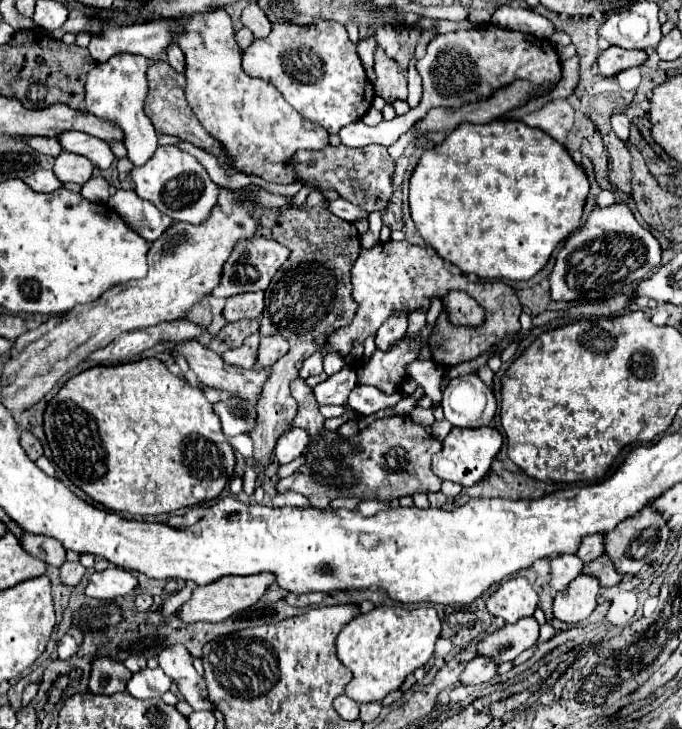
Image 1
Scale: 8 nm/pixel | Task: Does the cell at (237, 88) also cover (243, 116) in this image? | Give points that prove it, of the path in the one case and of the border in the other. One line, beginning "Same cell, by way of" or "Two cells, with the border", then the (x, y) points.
Same cell, by way of (250, 88)

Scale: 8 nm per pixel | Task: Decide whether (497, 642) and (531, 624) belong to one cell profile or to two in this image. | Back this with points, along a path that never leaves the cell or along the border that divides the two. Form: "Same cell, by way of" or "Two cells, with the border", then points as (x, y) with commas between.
Same cell, by way of (516, 630)

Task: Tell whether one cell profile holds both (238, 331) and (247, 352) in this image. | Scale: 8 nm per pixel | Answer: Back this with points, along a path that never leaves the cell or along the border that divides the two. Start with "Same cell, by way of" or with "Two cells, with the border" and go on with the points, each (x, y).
Two cells, with the border (222, 355), (225, 352), (227, 352), (227, 350), (238, 348), (241, 344), (243, 344), (247, 336), (259, 333)

